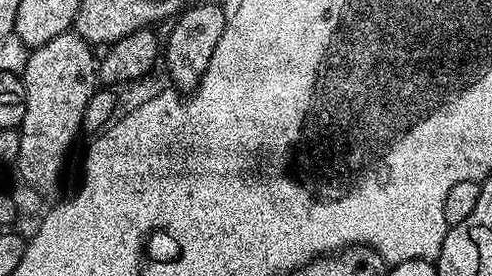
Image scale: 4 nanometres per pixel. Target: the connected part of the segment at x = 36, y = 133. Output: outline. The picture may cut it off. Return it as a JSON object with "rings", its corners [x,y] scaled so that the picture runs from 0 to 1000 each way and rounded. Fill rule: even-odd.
{"rings":[[[136,112],[124,120],[122,127],[114,127],[114,141],[98,141],[98,156],[89,156],[87,163],[75,167],[63,188],[61,207],[53,217],[53,250],[41,268],[45,297],[49,301],[49,315],[53,319],[53,399],[49,402],[49,431],[45,435],[43,457],[37,467],[39,482],[39,569],[33,587],[33,612],[37,612],[37,627],[47,641],[49,652],[55,656],[57,667],[63,670],[65,681],[71,685],[77,699],[102,699],[110,681],[118,670],[118,652],[126,641],[126,594],[134,583],[134,551],[142,540],[142,522],[150,511],[150,493],[161,493],[167,435],[171,431],[171,388],[179,388],[179,359],[187,359],[187,344],[191,341],[191,326],[195,312],[201,304],[199,286],[199,239],[195,232],[195,192],[191,207],[193,181],[183,167],[179,152],[161,120],[148,112]]]}

